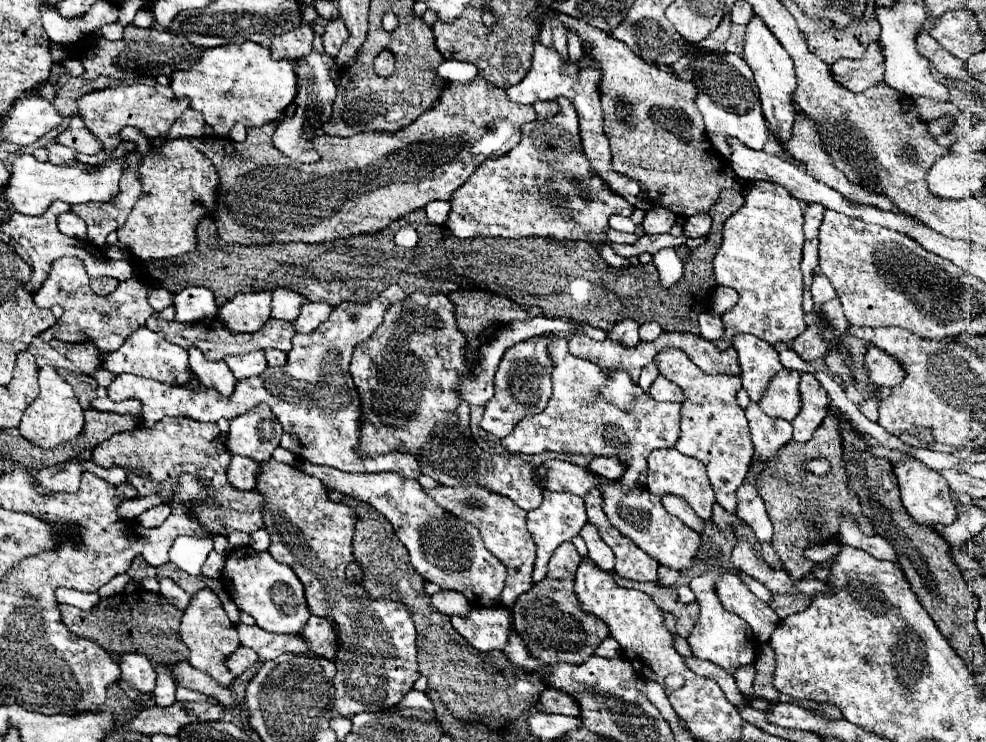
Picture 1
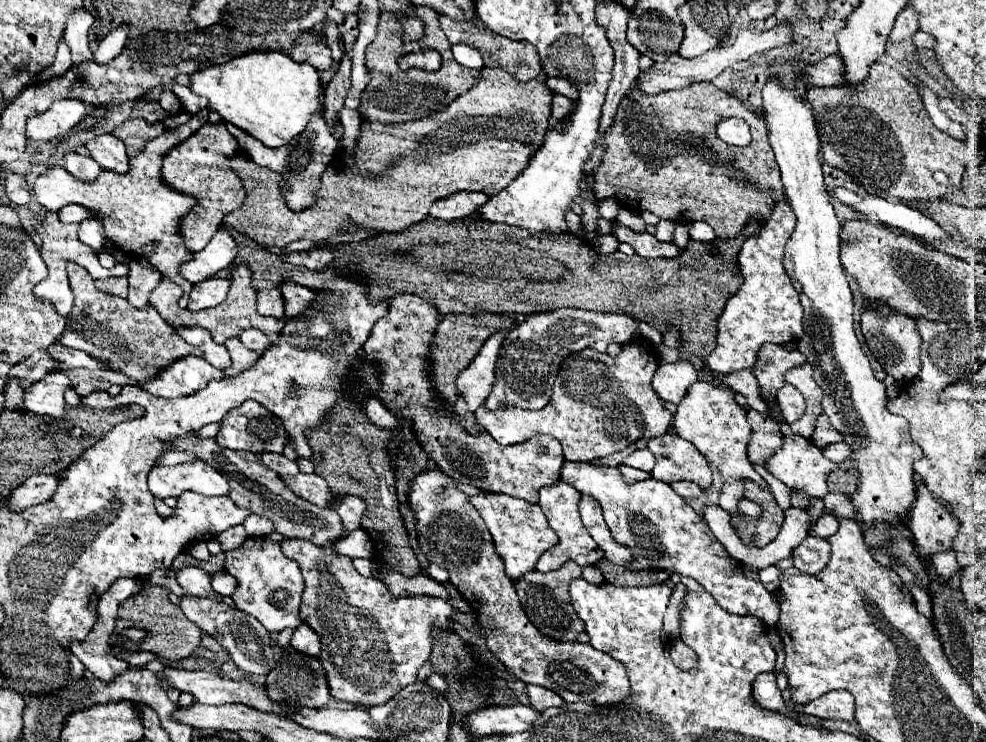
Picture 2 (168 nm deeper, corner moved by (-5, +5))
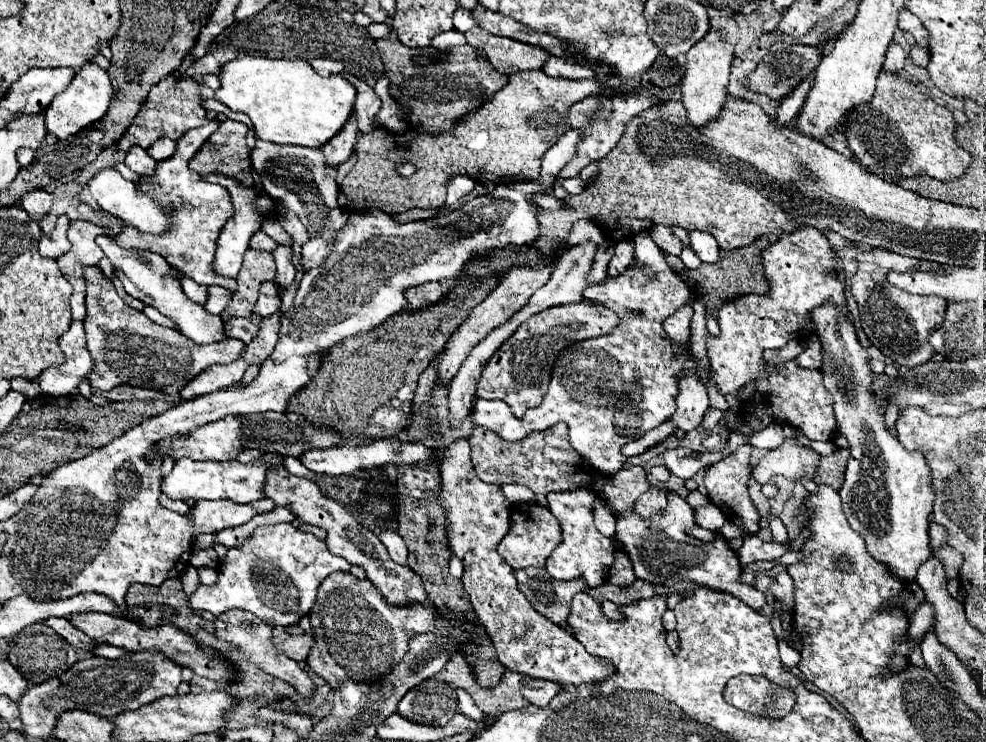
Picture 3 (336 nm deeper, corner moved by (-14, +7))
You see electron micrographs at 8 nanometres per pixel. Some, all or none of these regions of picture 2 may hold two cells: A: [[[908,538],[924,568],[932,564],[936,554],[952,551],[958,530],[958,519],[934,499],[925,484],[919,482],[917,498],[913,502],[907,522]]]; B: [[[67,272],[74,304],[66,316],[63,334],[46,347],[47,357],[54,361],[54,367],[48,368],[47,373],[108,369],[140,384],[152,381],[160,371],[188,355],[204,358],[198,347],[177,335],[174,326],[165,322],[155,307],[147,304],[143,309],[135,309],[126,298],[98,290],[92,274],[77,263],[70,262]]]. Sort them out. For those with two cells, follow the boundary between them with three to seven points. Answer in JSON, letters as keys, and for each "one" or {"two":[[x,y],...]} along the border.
{"A":"one","B":{"two":[[59,339],[65,346],[83,350],[91,357],[99,360],[107,368]]}}

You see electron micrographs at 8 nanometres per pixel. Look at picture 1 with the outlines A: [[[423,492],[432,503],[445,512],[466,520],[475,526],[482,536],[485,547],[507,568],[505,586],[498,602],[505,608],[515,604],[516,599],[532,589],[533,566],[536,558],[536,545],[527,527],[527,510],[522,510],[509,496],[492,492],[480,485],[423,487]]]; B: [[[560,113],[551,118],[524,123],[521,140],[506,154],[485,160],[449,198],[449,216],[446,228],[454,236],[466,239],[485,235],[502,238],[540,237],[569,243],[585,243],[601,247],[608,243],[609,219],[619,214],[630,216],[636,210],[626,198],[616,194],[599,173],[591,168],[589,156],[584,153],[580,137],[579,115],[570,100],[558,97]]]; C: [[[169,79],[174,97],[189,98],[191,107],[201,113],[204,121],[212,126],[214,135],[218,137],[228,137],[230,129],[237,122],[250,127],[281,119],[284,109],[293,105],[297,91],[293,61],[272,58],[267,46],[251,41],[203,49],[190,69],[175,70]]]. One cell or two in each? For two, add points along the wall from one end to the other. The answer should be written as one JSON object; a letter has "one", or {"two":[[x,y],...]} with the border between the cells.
{"A":"one","B":"one","C":"one"}

